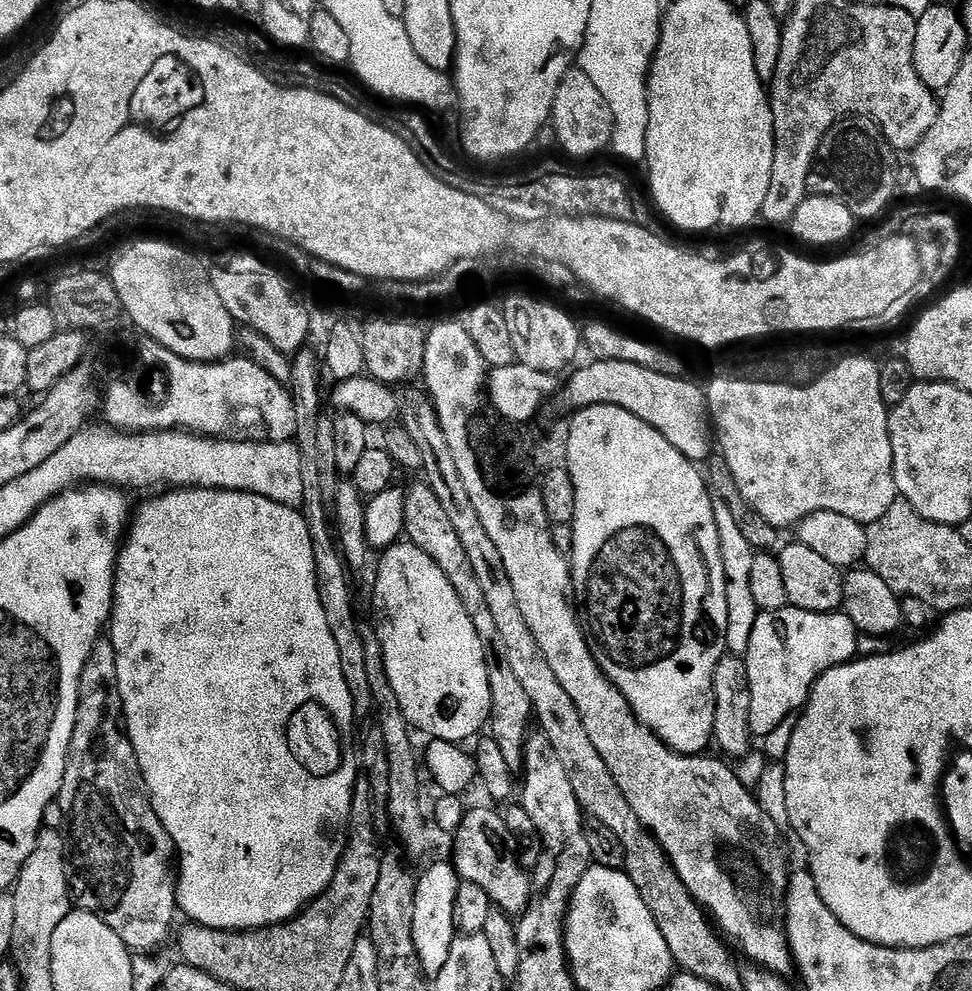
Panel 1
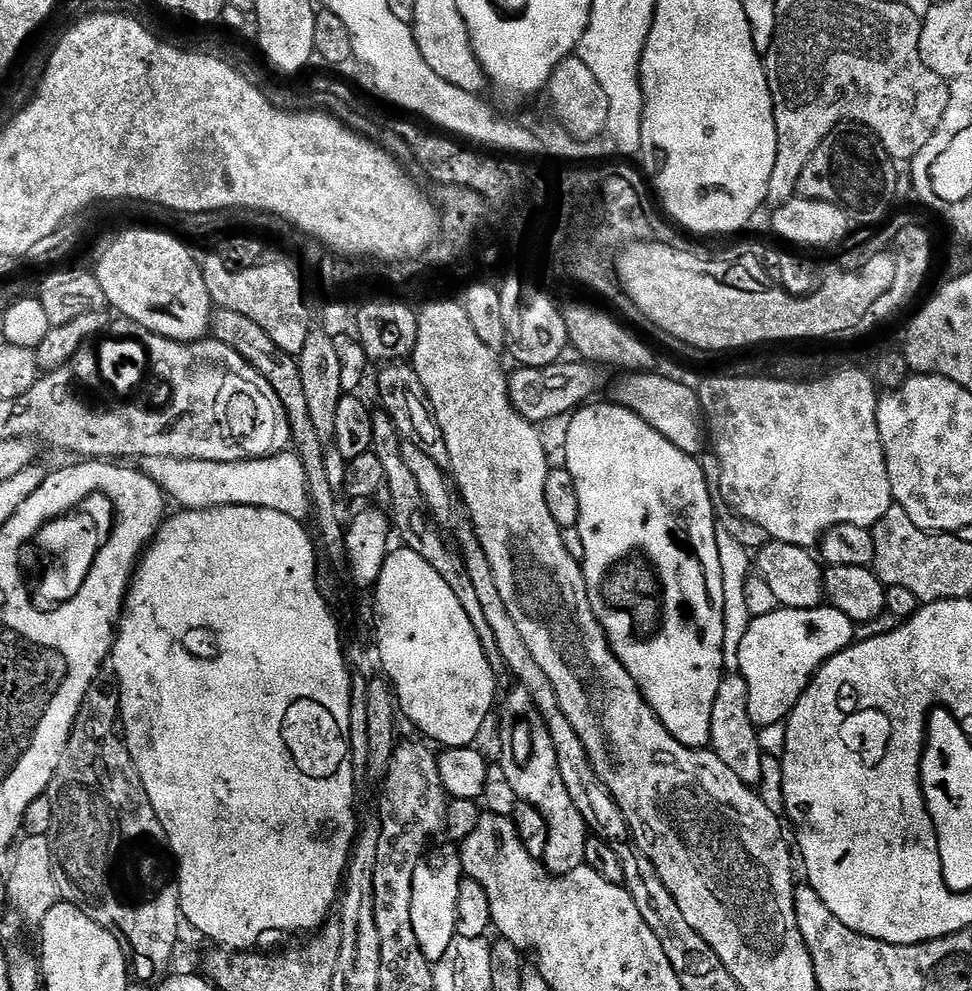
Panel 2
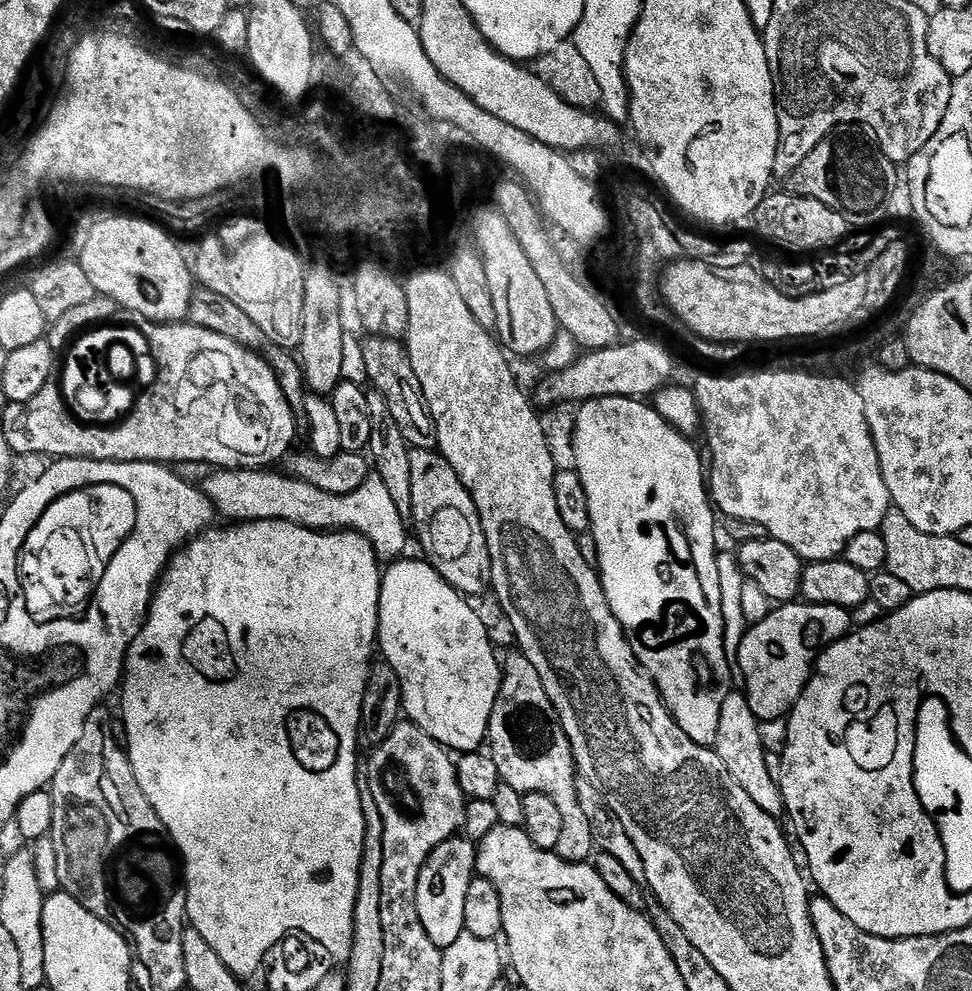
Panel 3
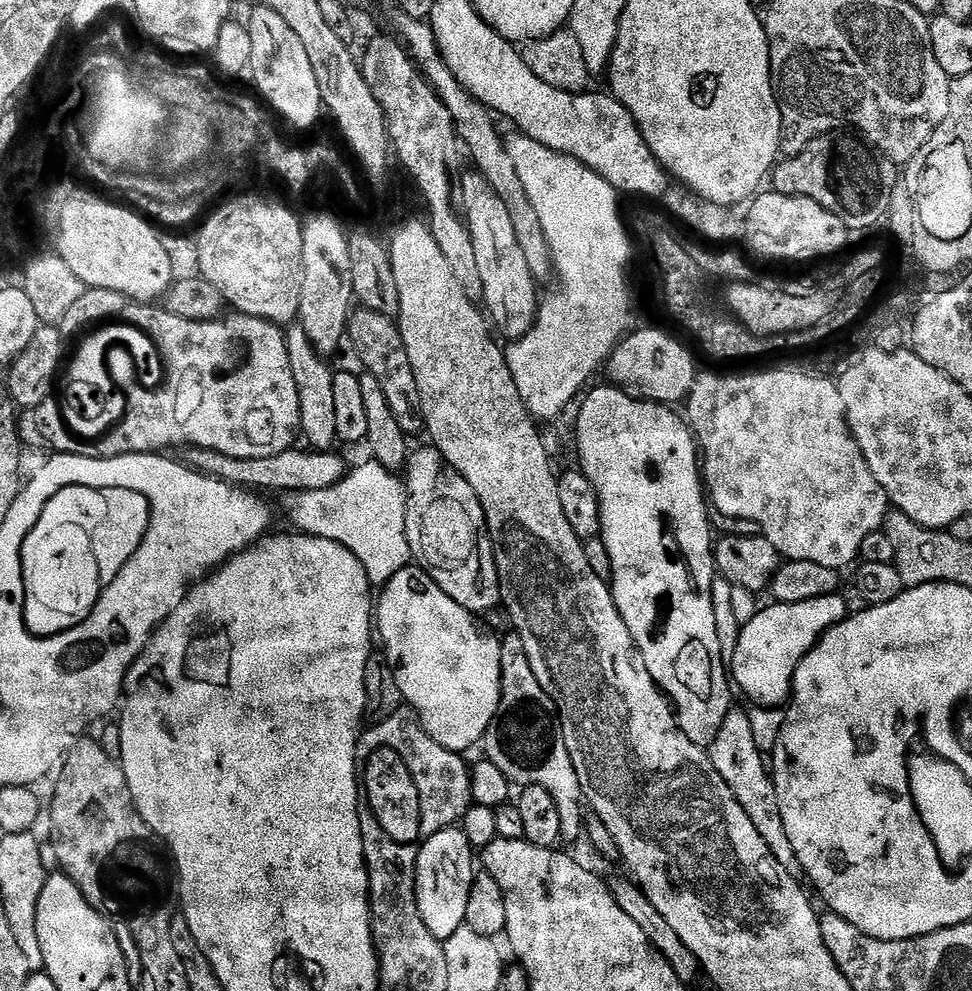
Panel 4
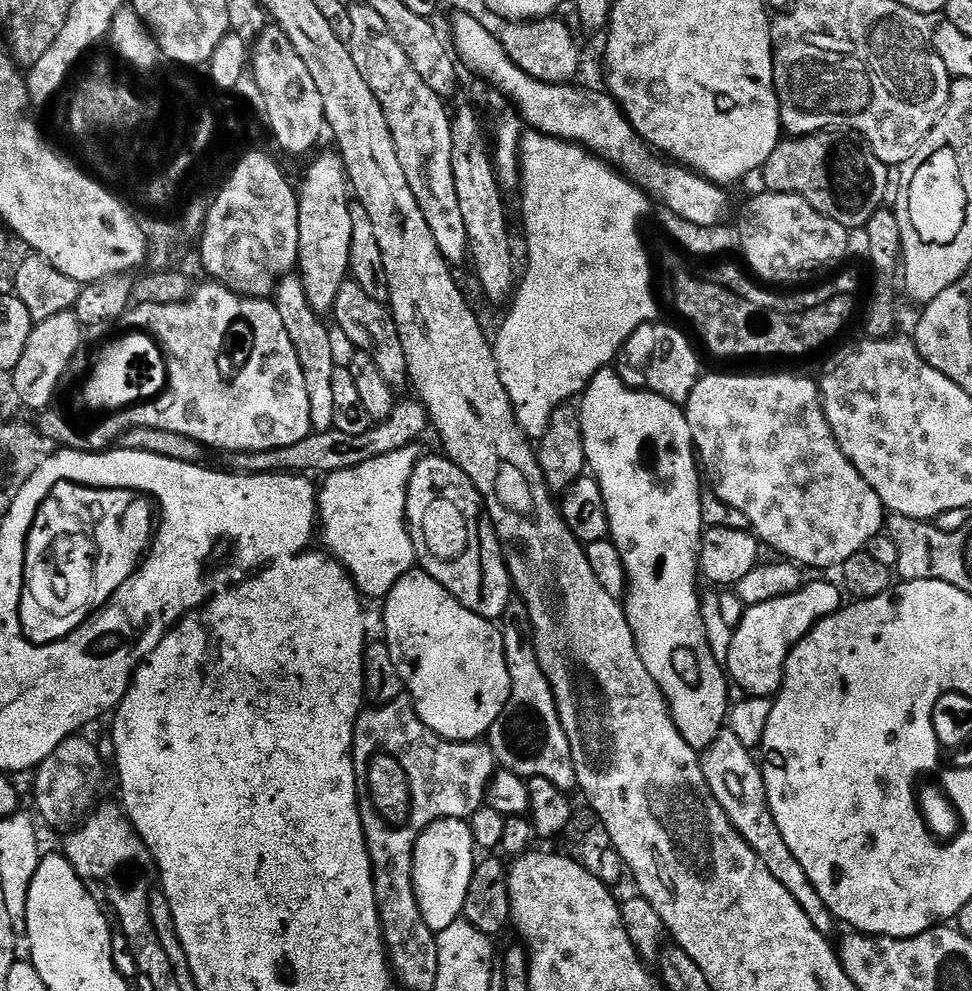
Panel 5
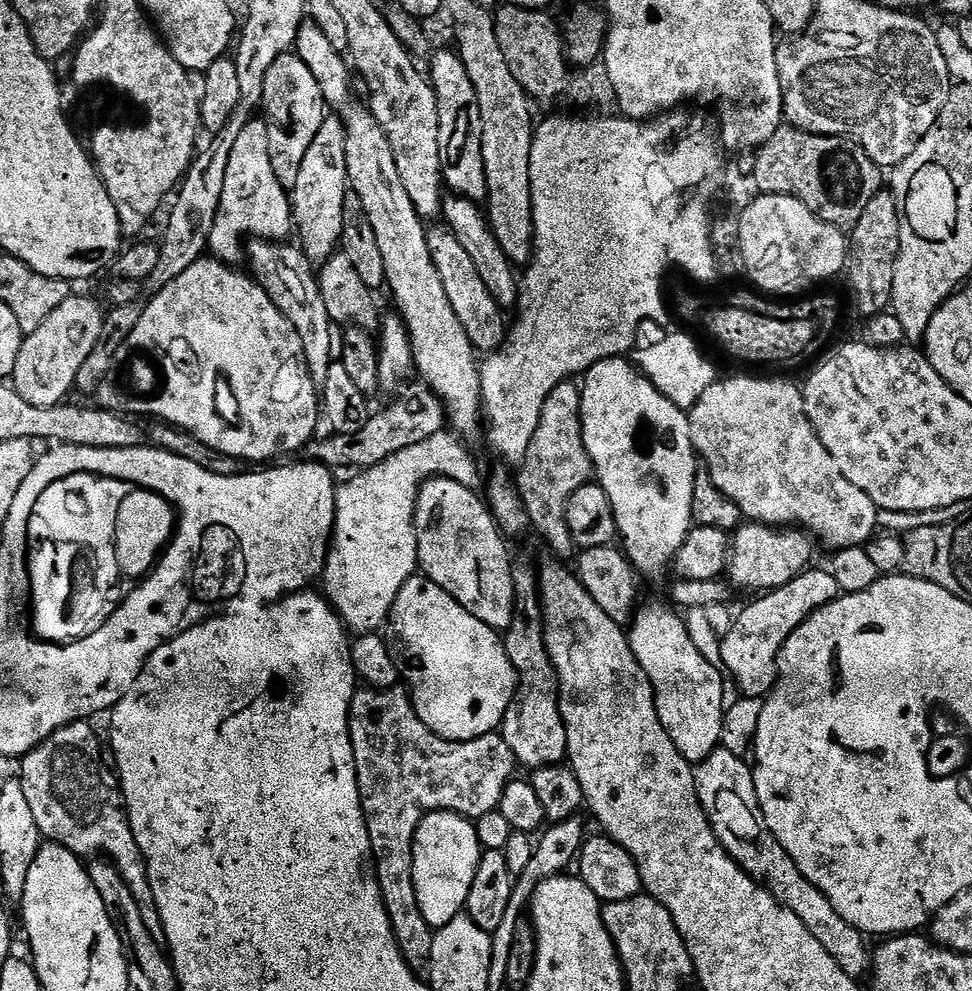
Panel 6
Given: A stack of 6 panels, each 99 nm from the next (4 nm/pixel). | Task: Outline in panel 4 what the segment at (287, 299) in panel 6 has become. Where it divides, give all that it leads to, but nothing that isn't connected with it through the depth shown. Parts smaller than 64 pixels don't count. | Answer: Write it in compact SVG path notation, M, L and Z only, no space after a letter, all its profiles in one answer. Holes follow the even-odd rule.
M299 326L287 329L284 341L290 358L290 374L294 374L294 386L298 386L298 406L302 436L308 439L307 447L317 452L327 452L337 447L337 416L334 407L334 368L316 351L306 330Z

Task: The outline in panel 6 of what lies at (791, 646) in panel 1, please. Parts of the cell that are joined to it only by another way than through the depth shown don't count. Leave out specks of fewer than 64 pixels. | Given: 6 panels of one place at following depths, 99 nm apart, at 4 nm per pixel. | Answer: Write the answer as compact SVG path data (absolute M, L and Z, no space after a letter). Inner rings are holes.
M805 570L798 578L786 582L786 586L765 592L753 604L738 612L730 634L722 638L722 658L727 675L740 689L741 697L767 697L780 674L780 652L786 638L802 626L818 609L826 607L831 600L842 595L838 582L831 571Z

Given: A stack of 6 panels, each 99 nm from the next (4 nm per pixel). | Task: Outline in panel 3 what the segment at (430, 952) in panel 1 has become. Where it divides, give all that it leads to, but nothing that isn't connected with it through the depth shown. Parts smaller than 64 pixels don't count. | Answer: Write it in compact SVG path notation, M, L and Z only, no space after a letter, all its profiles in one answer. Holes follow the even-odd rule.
M453 838L442 842L428 855L426 866L420 869L418 898L418 918L430 934L430 942L441 950L449 948L464 933L466 914L466 889L470 887L476 872L477 845L467 838Z

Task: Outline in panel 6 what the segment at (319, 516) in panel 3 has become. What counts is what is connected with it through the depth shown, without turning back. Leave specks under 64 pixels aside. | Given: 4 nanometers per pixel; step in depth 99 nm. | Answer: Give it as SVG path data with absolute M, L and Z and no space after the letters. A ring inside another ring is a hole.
M445 430L418 442L418 446L409 446L407 450L398 450L386 462L373 468L365 468L353 480L341 483L336 490L336 527L332 530L332 542L328 549L328 560L322 573L322 592L330 601L344 627L356 634L376 632L385 627L392 615L392 607L406 582L418 572L418 538L416 537L416 499L420 487L427 480L443 478L460 480L470 489L477 487L480 472L476 469L476 460L468 453L465 441L459 435Z

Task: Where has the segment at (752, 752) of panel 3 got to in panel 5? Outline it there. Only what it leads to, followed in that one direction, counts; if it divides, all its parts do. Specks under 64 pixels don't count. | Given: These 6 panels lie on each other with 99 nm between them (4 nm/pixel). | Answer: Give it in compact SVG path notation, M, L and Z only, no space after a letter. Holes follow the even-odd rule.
M732 731L720 732L709 748L703 749L700 761L708 789L714 794L718 806L722 806L722 810L730 818L737 834L756 851L766 870L770 870L770 874L774 874L774 878L778 878L778 882L782 886L786 886L786 890L790 890L790 894L794 894L794 898L798 902L798 906L802 906L806 918L810 918L810 922L814 922L814 926L819 932L831 933L834 917L822 902L818 890L814 890L810 878L806 878L806 874L794 858L794 854L790 854L790 846L786 846L786 842L782 842L782 834L778 834L778 826L774 822L772 811L768 805L761 765L758 763L757 757L755 760L752 756L755 755L742 744Z

